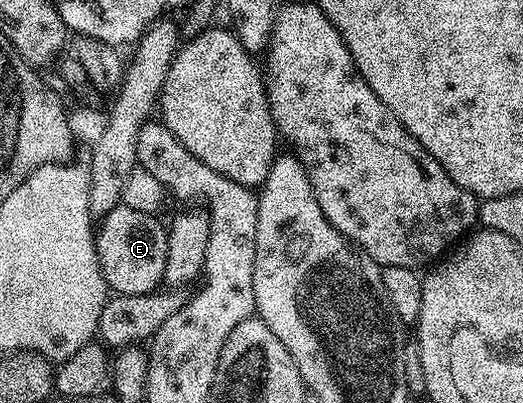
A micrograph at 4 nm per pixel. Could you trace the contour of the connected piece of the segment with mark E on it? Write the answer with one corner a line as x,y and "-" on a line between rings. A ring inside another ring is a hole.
120,203
110,214
99,217
95,229
96,253
104,280
113,293
150,294
164,284
166,270
166,242
168,228
156,221
150,212
130,210
130,206

